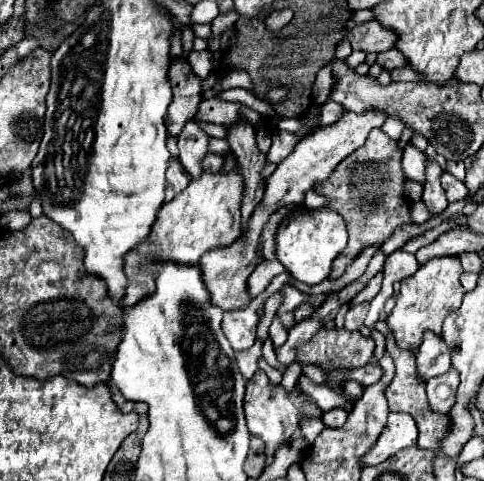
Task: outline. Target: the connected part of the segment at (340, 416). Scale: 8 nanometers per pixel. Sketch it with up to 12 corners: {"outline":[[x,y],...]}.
{"outline":[[341,407],[323,413],[321,419],[327,427],[343,427],[347,411]]}

